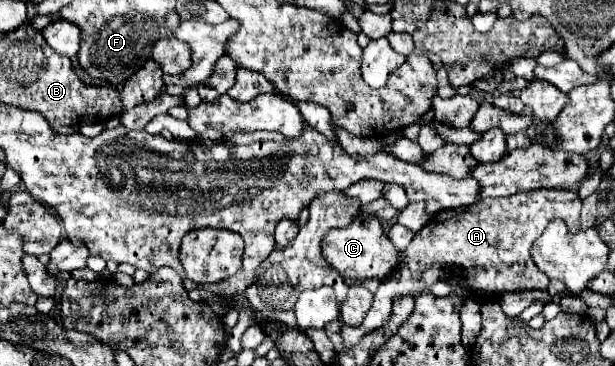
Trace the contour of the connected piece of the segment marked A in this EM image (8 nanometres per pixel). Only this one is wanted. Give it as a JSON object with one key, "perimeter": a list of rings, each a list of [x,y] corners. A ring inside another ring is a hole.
{"perimeter":[[[524,191],[524,193],[516,193],[510,197],[494,197],[494,199],[484,199],[484,201],[476,201],[474,205],[468,207],[456,207],[456,209],[448,209],[448,211],[438,211],[432,221],[416,233],[416,237],[412,239],[412,243],[400,253],[400,265],[398,265],[398,273],[394,275],[394,271],[388,275],[388,279],[384,279],[374,295],[374,303],[370,307],[370,311],[366,313],[362,325],[356,327],[342,327],[342,339],[344,343],[348,343],[348,347],[354,347],[356,343],[360,343],[360,337],[382,327],[388,321],[393,302],[398,295],[418,295],[420,291],[426,291],[426,287],[430,287],[434,281],[444,279],[444,271],[440,271],[440,267],[444,267],[444,263],[456,263],[462,265],[468,271],[468,283],[472,283],[472,295],[482,297],[482,299],[492,299],[498,297],[502,293],[508,291],[526,291],[526,289],[546,289],[548,287],[548,277],[534,265],[532,257],[530,257],[530,247],[534,243],[536,237],[542,235],[542,231],[546,229],[546,225],[552,219],[564,219],[568,223],[568,231],[580,231],[580,209],[582,209],[582,201],[576,193],[572,191]]]}

